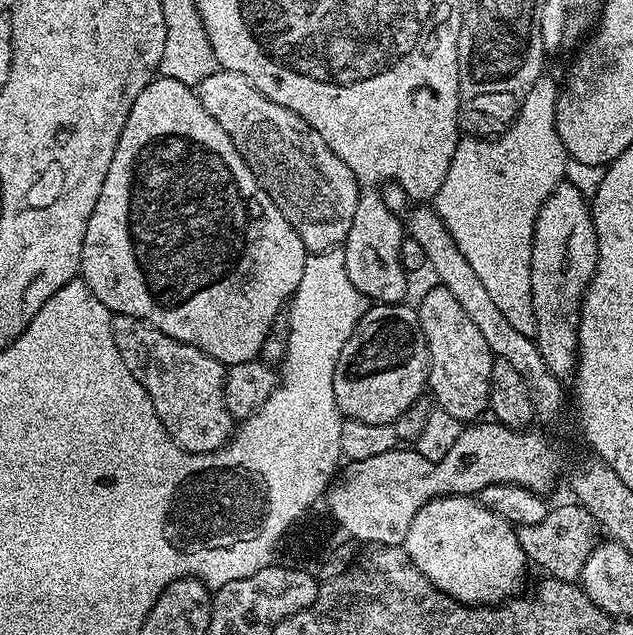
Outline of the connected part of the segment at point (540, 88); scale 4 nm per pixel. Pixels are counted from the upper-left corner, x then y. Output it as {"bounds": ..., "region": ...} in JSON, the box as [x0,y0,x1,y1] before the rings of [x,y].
{"bounds":[435,74,565,337],"region":[[[549,74],[541,75],[531,86],[531,90],[527,94],[527,98],[523,98],[523,106],[521,113],[518,114],[516,120],[496,138],[461,138],[458,139],[457,149],[455,150],[455,158],[451,158],[451,170],[447,170],[447,178],[443,178],[443,186],[439,186],[435,197],[435,210],[441,216],[441,220],[447,226],[447,230],[451,234],[451,238],[455,238],[455,242],[459,246],[459,250],[463,250],[463,258],[467,258],[467,262],[471,262],[471,270],[475,270],[475,274],[479,277],[479,282],[483,282],[487,294],[491,294],[491,299],[495,301],[495,306],[499,306],[499,310],[503,310],[503,314],[507,314],[507,322],[511,322],[511,326],[515,326],[515,330],[519,330],[519,334],[524,336],[536,337],[535,330],[535,310],[531,306],[531,246],[533,245],[533,231],[535,230],[535,218],[539,214],[539,210],[557,184],[565,180],[565,147],[559,138],[559,130],[555,122],[555,114],[557,113],[557,94],[559,84],[549,77]]]}

